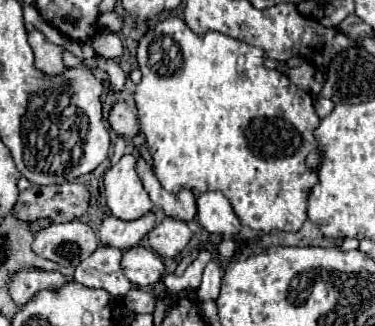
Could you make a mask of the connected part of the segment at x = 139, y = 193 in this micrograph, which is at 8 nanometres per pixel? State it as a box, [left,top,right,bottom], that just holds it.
[104,153,156,221]

